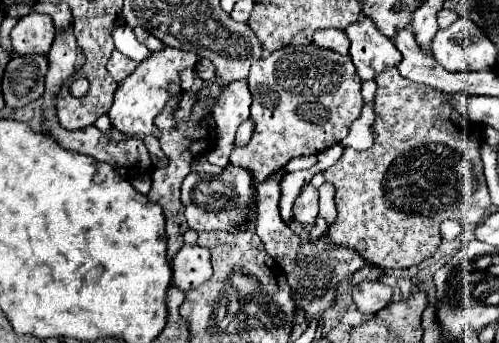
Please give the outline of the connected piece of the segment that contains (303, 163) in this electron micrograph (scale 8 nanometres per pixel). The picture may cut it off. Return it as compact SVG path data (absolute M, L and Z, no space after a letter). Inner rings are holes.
M309 155L309 157L295 157L287 163L287 171L297 171L297 169L309 169L311 165L315 165L315 155Z

